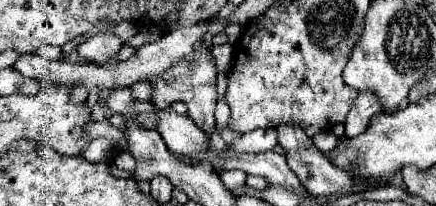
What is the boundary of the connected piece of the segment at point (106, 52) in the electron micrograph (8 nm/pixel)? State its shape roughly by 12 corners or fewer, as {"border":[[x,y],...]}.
{"border":[[110,31],[86,39],[78,53],[92,63],[114,61],[122,47]]}

